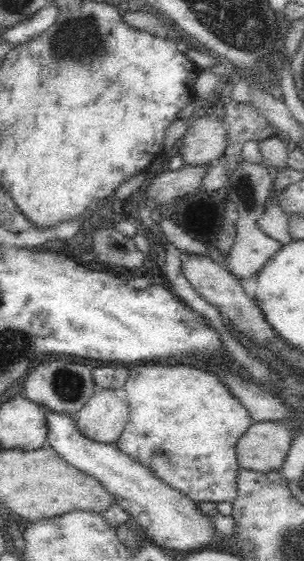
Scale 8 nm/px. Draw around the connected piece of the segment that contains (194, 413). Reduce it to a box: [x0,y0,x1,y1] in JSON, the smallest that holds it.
[115,363,253,502]

